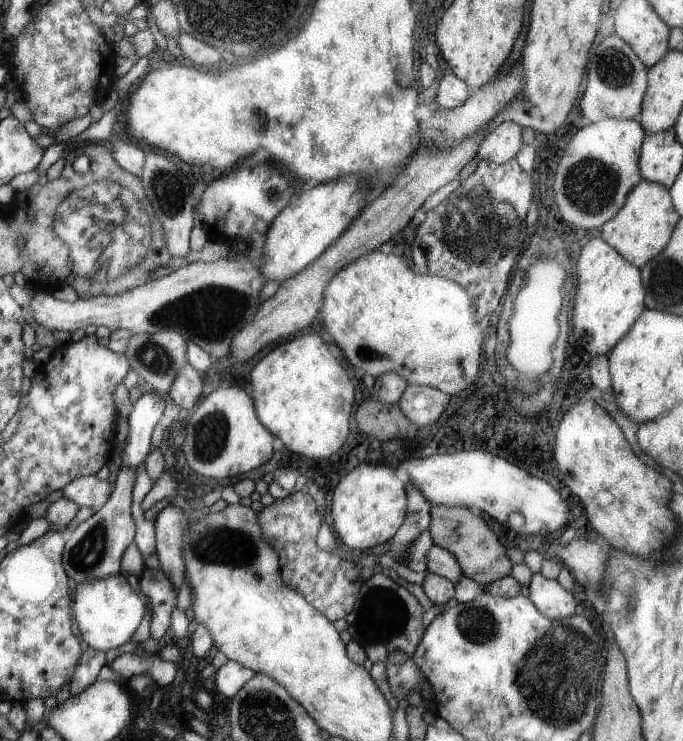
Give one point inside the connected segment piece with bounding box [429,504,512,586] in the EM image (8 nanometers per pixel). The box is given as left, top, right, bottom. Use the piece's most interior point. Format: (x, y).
(461, 531)

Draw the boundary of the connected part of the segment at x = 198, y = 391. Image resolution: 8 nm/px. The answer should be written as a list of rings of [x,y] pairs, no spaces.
[[[184,364],[178,374],[174,384],[170,386],[169,397],[176,406],[193,411],[202,397],[204,379],[200,379],[200,373],[190,364]]]

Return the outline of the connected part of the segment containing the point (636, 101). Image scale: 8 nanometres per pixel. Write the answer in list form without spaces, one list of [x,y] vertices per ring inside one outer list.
[[[612,34],[602,44],[598,44],[594,52],[590,52],[590,76],[584,86],[586,92],[583,92],[579,104],[586,123],[595,123],[605,118],[636,119],[642,112],[645,92],[649,88],[648,66],[627,41]]]

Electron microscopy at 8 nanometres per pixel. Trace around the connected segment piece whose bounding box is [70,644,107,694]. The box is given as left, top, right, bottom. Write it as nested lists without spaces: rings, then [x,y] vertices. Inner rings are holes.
[[[88,644],[84,646],[84,654],[80,656],[80,662],[74,668],[72,680],[70,682],[71,694],[80,694],[84,688],[88,688],[100,674],[102,667],[107,664],[106,652],[96,650]]]

